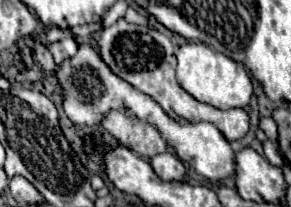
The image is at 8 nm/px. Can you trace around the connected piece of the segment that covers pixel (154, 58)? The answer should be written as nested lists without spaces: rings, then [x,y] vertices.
[[[124,18],[114,22],[112,26],[104,28],[98,38],[96,38],[96,50],[102,58],[102,62],[122,80],[126,80],[130,86],[134,86],[138,92],[148,94],[152,100],[156,100],[162,110],[170,118],[180,118],[186,122],[210,122],[216,128],[222,130],[222,134],[230,140],[236,142],[240,140],[250,124],[248,124],[248,114],[242,108],[232,108],[232,110],[218,110],[210,104],[202,104],[196,98],[192,98],[178,82],[176,82],[176,56],[174,56],[174,46],[168,36],[160,34],[158,30],[152,30],[148,26],[138,26],[138,24],[128,24]]]

